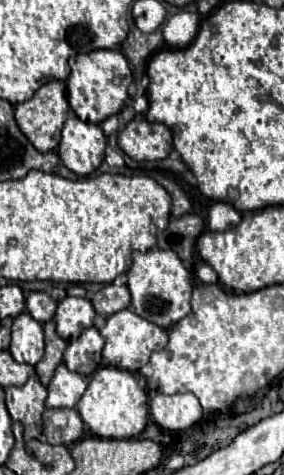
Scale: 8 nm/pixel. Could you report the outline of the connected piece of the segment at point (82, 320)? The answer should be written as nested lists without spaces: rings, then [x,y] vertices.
[[[64,298],[62,302],[58,302],[56,308],[56,332],[60,334],[60,338],[70,340],[70,338],[78,338],[82,334],[82,330],[90,328],[94,322],[94,308],[90,304],[90,300],[86,298]]]

